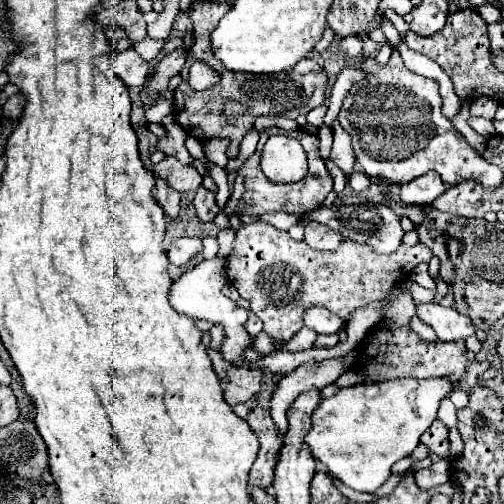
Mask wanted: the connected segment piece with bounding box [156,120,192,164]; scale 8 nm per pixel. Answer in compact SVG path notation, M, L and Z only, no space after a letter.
M164 120L164 128L166 128L166 134L158 140L156 148L168 156L176 156L180 162L192 164L192 156L184 146L188 132L182 126L178 126L174 120Z

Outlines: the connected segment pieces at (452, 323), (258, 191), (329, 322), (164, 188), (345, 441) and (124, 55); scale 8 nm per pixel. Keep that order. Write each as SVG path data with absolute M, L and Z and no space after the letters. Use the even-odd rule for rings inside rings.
M426 302L416 306L416 316L434 328L438 340L450 342L450 340L466 340L474 334L474 326L470 318L460 314L454 308L444 308L436 302Z
M266 128L260 132L260 142L258 142L258 150L244 162L244 166L238 170L240 176L244 176L244 194L242 198L236 202L236 200L228 200L226 206L224 206L224 214L248 214L248 216L260 216L264 212L272 212L272 210L282 210L282 212L288 212L288 214L304 214L306 210L314 210L318 208L326 194L332 190L332 178L324 166L324 160L320 158L318 154L318 136L312 134L312 132L304 132L304 130L294 130L294 132L284 132L280 128ZM270 134L288 134L292 138L296 138L304 150L306 150L306 156L308 156L308 174L306 178L302 178L300 182L296 184L270 184L270 180L264 176L264 172L260 170L260 152L262 152L262 146L266 142L266 138Z
M312 306L304 312L304 326L312 328L316 334L334 334L340 330L342 324L342 318L336 318L336 314L320 306Z
M160 176L156 178L156 200L164 208L164 212L166 212L168 218L176 218L176 214L180 210L178 208L178 204L180 204L180 192L172 190L168 186L168 180L164 180Z
M404 378L342 388L312 412L312 428L304 440L308 440L312 456L346 486L374 492L390 478L390 468L414 452L420 436L436 420L440 400L452 392L454 386L448 378Z
M132 48L116 54L112 58L112 68L128 88L142 88L148 82L148 62L142 60Z

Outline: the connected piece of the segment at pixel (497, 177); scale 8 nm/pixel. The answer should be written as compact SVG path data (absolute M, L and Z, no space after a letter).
M396 50L392 52L386 66L380 66L374 58L362 58L360 70L366 72L366 78L356 82L350 88L340 108L338 120L340 120L340 126L352 136L354 154L364 174L368 174L370 178L382 178L384 182L390 182L390 184L404 184L414 180L420 174L434 170L442 176L444 184L448 186L456 186L464 180L474 180L490 190L496 190L502 186L502 170L496 164L484 160L484 156L478 154L466 142L466 138L454 130L452 122L442 114L442 96L434 80L410 72Z

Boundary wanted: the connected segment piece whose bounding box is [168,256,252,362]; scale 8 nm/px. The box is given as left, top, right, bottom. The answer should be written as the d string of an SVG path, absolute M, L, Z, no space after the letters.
M216 256L212 260L202 260L200 264L188 268L184 274L178 276L178 280L172 282L170 286L170 304L180 312L180 314L186 314L188 318L194 318L194 320L210 320L212 324L222 324L226 328L226 334L228 336L234 336L234 340L226 340L222 344L222 354L226 360L230 362L242 362L242 352L246 348L250 348L252 344L252 336L244 330L244 322L248 318L248 312L240 306L236 306L236 302L232 302L230 298L226 298L220 290L222 286L228 282L226 278L226 258L222 256Z

